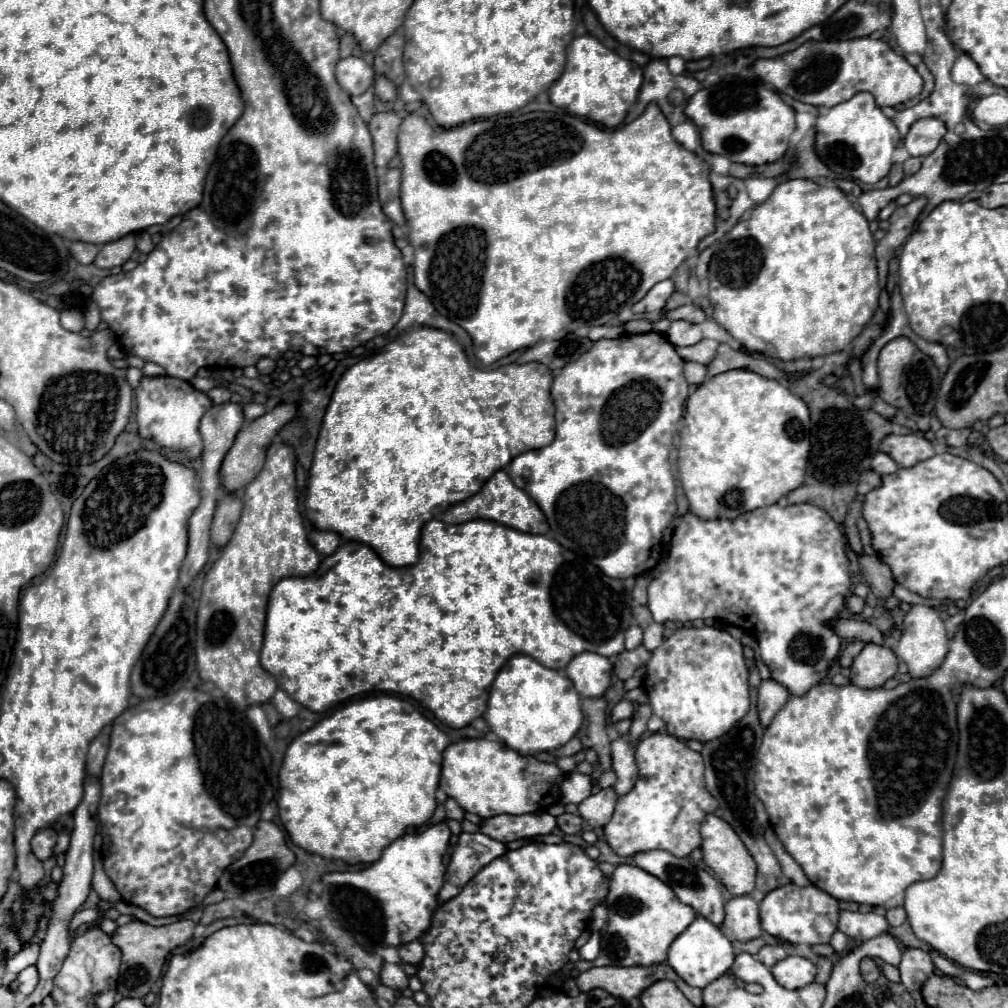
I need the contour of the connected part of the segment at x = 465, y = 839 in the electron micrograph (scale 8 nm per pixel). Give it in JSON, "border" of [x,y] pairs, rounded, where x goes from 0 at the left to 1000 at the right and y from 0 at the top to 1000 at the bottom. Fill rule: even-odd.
{"border":[[[458,826],[454,840],[448,846],[448,854],[442,864],[442,874],[437,882],[437,894],[444,894],[456,886],[456,882],[486,854],[498,850],[504,840],[480,826]]]}

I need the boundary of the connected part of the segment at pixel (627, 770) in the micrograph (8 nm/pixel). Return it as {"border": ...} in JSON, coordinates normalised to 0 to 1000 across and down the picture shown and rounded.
{"border":[[[617,731],[607,735],[607,763],[611,767],[609,785],[613,791],[617,791],[627,783],[633,771],[633,763],[629,757],[629,743]]]}

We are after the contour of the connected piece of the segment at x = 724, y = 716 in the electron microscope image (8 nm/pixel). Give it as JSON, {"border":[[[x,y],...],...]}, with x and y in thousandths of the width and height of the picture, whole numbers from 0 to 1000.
{"border":[[[675,622],[647,646],[639,684],[649,709],[659,713],[665,729],[700,737],[722,727],[742,707],[742,670],[736,638],[722,626],[710,622]]]}

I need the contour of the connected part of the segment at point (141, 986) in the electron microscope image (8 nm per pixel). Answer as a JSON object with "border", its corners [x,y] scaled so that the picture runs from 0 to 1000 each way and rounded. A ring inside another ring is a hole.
{"border":[[[179,912],[179,914],[163,918],[163,920],[149,920],[149,918],[139,916],[139,914],[129,914],[121,920],[117,920],[111,928],[111,936],[121,943],[117,985],[121,989],[143,991],[143,987],[149,985],[151,977],[157,973],[169,943],[183,938],[185,934],[188,934],[190,926],[192,926],[192,920],[194,918],[188,912]]]}

